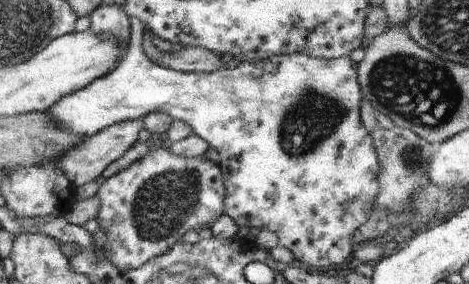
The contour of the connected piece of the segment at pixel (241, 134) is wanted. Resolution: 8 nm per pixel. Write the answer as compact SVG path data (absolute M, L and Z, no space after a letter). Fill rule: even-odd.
M131 18L127 50L115 70L112 70L108 75L95 79L85 88L60 98L47 111L52 120L62 129L83 138L93 136L100 130L120 122L143 119L152 112L165 113L173 120L183 121L192 128L193 133L203 138L205 142L208 142L209 146L219 152L218 165L222 170L226 188L224 213L230 216L238 227L262 228L274 232L277 235L279 244L286 246L293 253L295 259L301 260L303 264L307 264L311 268L327 268L331 264L343 264L343 262L352 261L353 244L351 237L360 226L363 226L363 223L369 220L371 213L375 211L374 202L380 191L378 174L381 171L373 139L370 132L363 126L360 117L363 96L358 83L358 64L353 62L350 57L322 59L321 57L312 57L303 53L291 53L275 55L271 59L262 61L244 62L233 69L219 67L216 71L210 73L186 73L151 62L151 59L143 51L143 36L145 36L143 23L139 19Z

